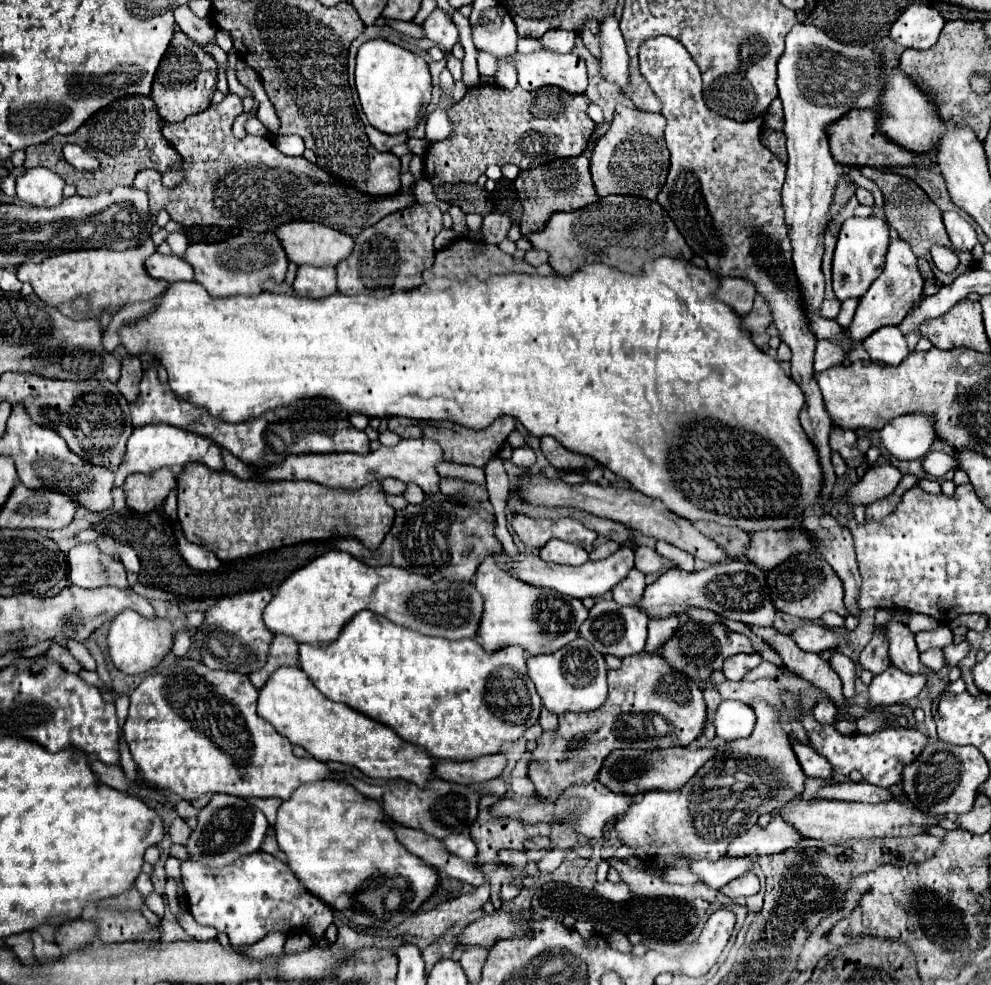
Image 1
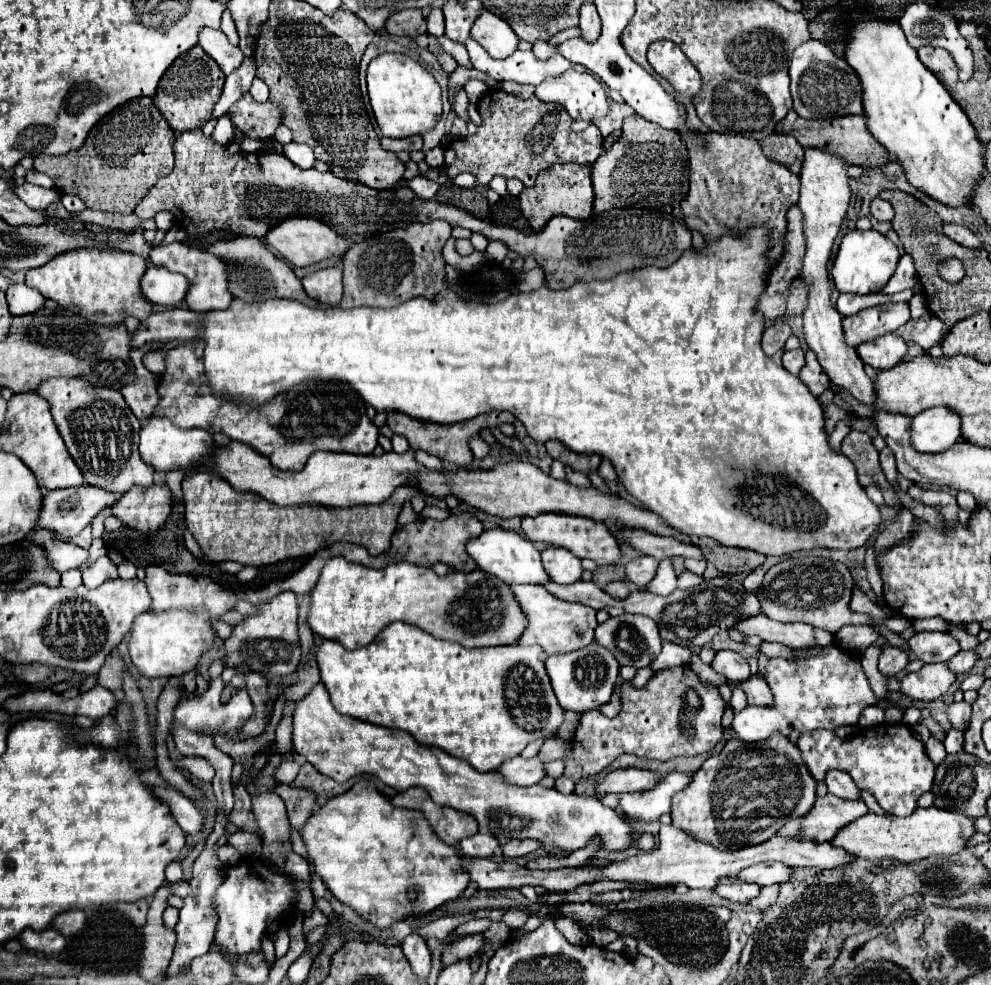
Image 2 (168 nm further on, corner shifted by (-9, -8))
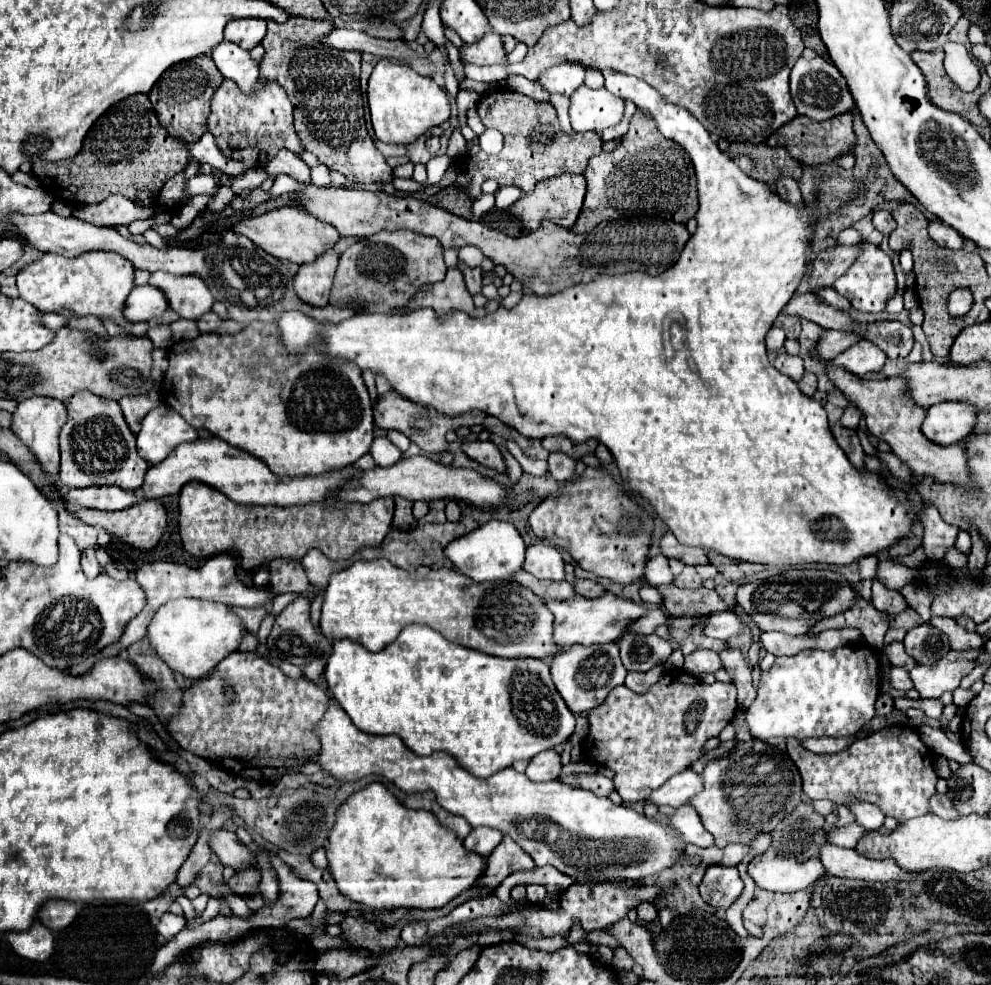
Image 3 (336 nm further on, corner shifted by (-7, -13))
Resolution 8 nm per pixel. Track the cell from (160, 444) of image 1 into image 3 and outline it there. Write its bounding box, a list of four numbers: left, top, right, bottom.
[136,403,198,465]

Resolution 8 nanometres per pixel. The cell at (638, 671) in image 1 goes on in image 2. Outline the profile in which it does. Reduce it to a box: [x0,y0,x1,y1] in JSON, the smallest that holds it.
[564,666,726,782]

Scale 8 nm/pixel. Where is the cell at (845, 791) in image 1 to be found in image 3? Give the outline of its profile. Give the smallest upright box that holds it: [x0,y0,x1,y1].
[930,793,958,819]

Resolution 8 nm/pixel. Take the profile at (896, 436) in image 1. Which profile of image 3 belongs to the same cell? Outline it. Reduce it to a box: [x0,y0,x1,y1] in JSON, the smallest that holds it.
[922,401,974,445]

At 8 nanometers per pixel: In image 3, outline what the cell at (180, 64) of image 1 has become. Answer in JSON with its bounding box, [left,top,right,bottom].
[148,55,224,145]

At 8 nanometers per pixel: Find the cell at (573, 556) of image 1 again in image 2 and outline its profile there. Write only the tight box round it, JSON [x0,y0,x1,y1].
[542,546,582,584]

